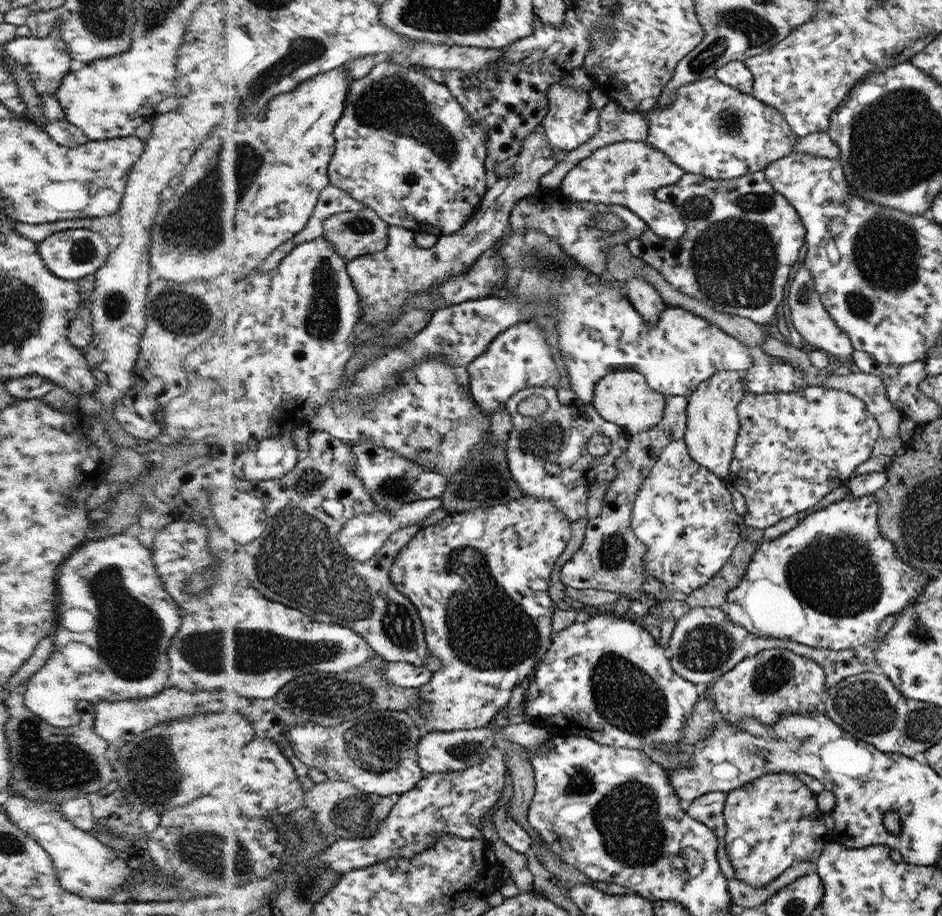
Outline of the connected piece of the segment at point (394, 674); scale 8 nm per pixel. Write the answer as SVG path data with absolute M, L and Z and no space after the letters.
M389 662L383 670L383 678L391 684L420 690L432 682L435 673L430 668L416 666L411 662Z

